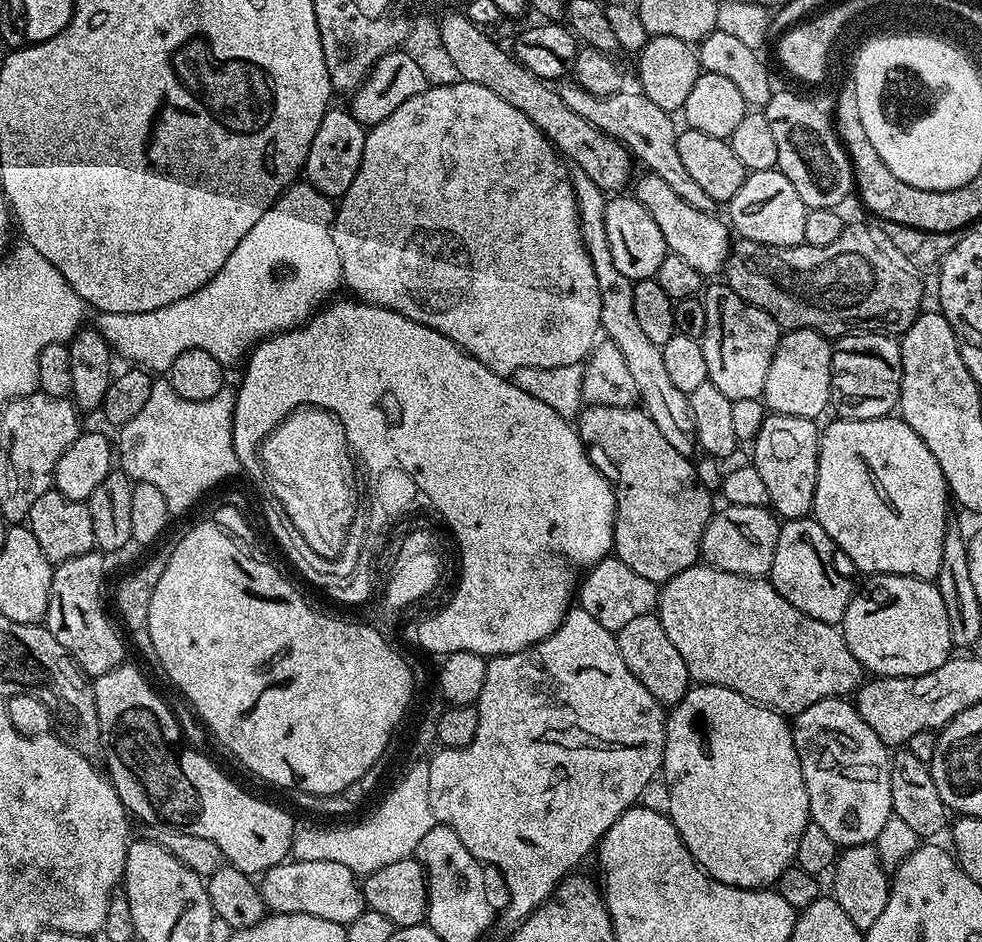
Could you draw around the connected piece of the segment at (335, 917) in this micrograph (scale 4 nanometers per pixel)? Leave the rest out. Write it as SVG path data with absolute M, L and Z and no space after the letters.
M289 858L263 873L258 887L269 913L314 914L314 918L327 918L346 926L366 910L361 881L342 862L302 862Z

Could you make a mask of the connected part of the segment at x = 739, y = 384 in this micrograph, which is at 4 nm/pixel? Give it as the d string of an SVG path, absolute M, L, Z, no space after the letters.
M712 282L703 289L702 299L706 306L706 330L700 340L702 354L706 354L706 370L708 371L708 383L718 386L722 394L731 400L741 400L742 398L761 399L766 386L766 374L770 374L770 362L776 353L776 347L780 345L782 329L776 323L775 318L766 314L758 306L746 302L734 290L729 288L727 283Z

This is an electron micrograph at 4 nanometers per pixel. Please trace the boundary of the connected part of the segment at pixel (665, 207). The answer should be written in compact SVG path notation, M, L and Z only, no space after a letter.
M645 171L643 175L635 177L634 195L638 203L646 206L646 214L654 218L658 230L662 230L662 238L666 238L669 253L694 266L694 270L698 270L701 277L719 277L716 275L725 271L728 253L731 252L734 243L729 225L723 219L720 221L719 215L694 210L694 206L682 202L682 198L678 198L678 194L674 194L674 190L670 190L670 186L666 186L666 182L662 182L662 178L658 178L653 172Z

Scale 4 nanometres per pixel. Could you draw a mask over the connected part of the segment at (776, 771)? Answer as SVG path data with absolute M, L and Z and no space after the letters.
M696 684L689 687L687 694L667 713L664 767L662 769L662 780L664 776L664 784L668 787L666 815L674 822L682 842L688 847L695 860L700 863L700 867L726 886L764 890L775 885L776 879L796 863L798 842L802 839L802 830L806 830L810 817L806 782L802 778L800 755L792 737L792 729L793 725L772 708L766 708L763 704L755 704L742 694L717 684Z

